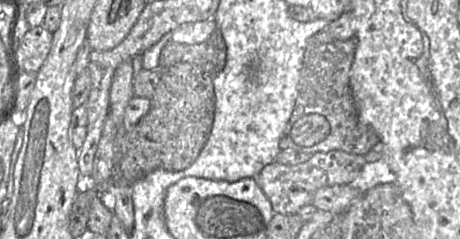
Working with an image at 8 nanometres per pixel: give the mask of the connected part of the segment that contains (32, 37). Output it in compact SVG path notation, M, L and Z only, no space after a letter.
M42 26L30 28L17 45L16 56L23 72L37 74L52 44L52 33Z

